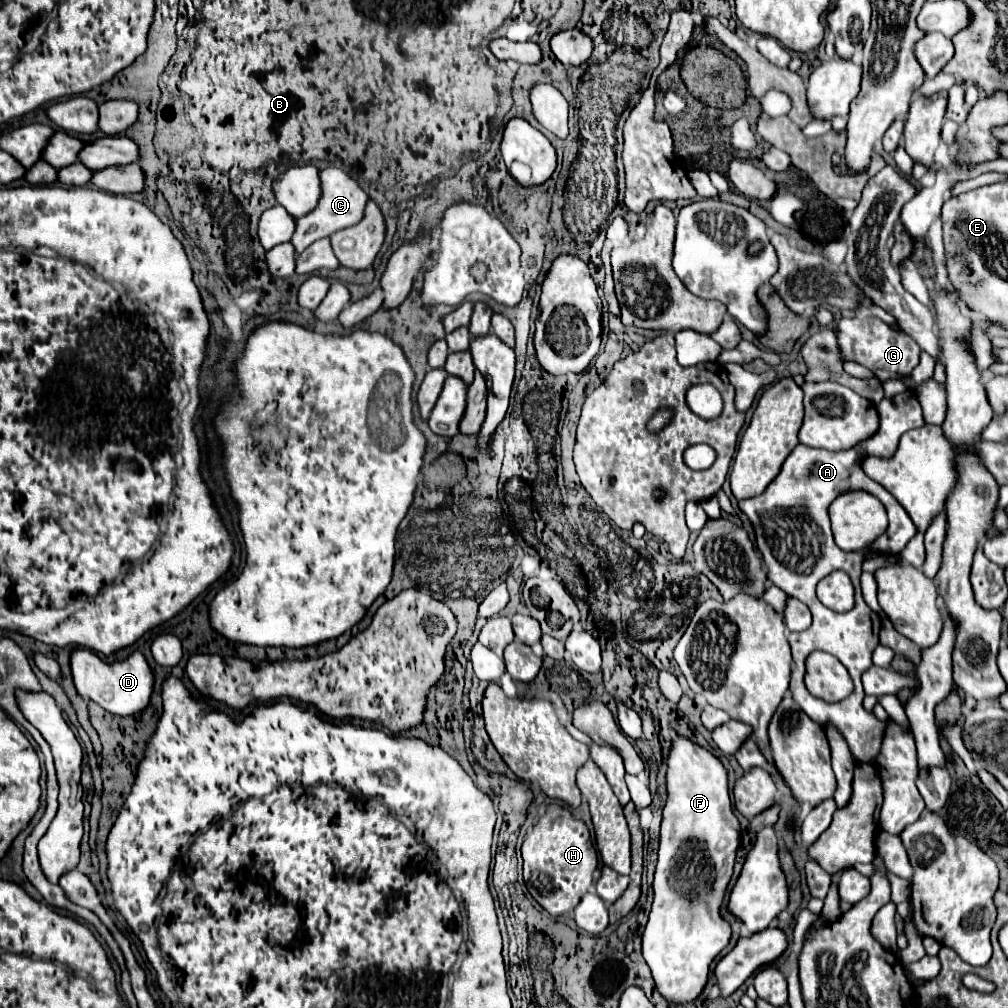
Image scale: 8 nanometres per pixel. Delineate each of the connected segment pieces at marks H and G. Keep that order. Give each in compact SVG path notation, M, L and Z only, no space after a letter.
M550 804L546 814L536 822L532 834L524 838L522 858L528 892L552 916L560 916L578 906L592 886L592 874L598 867L598 852L586 824L576 820L570 810L560 804Z
M876 316L868 318L842 318L838 322L838 342L844 354L844 360L856 360L858 364L872 370L882 382L892 376L910 376L920 360L920 346L902 330L894 330Z

